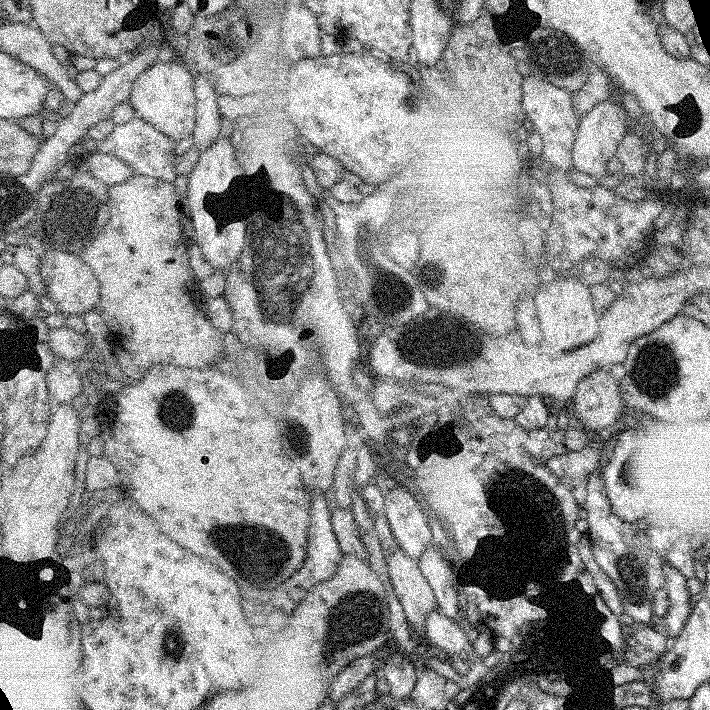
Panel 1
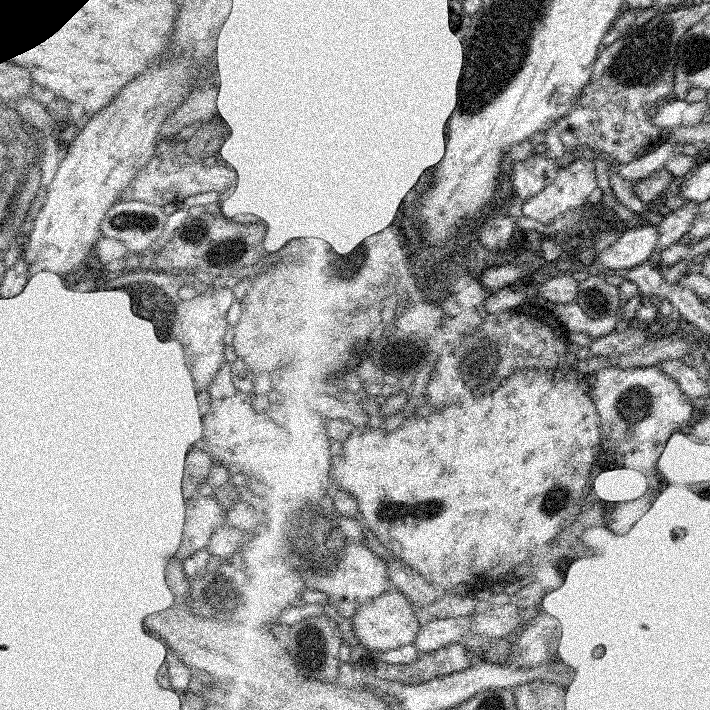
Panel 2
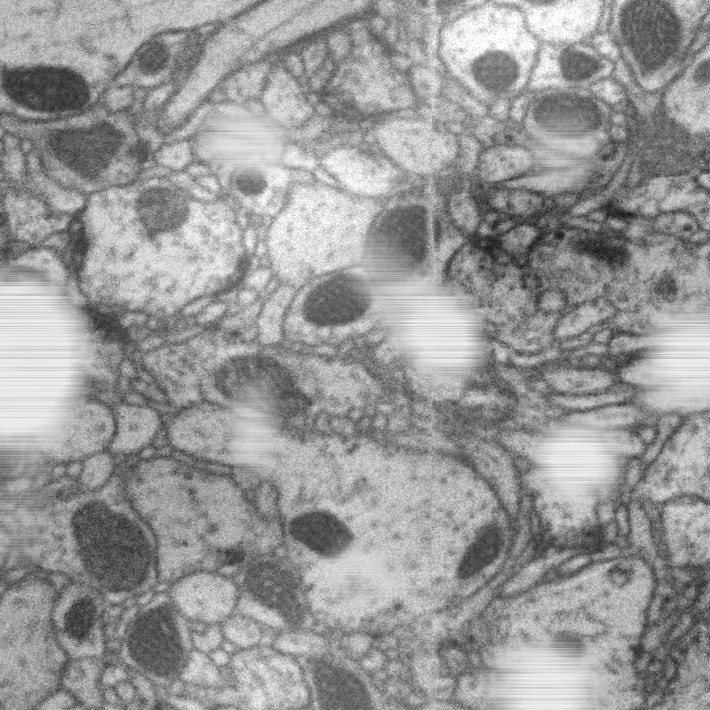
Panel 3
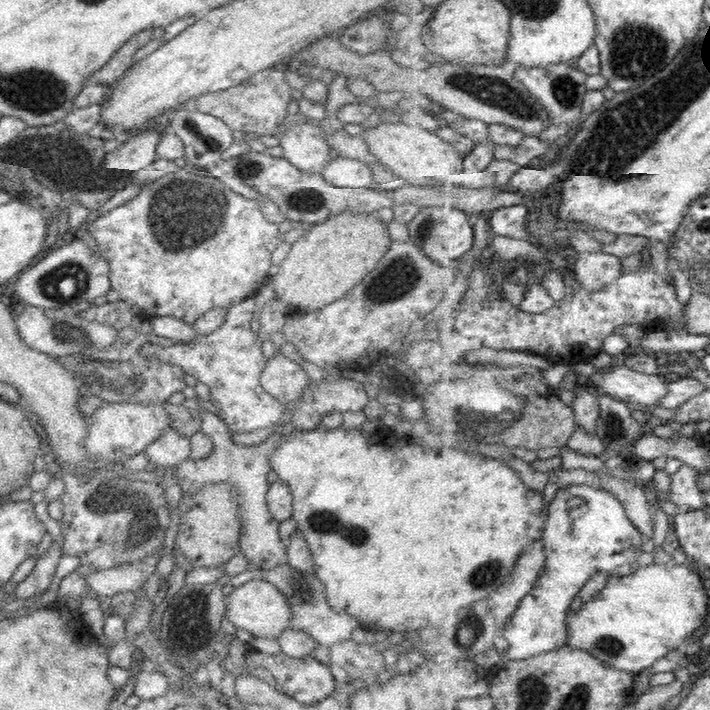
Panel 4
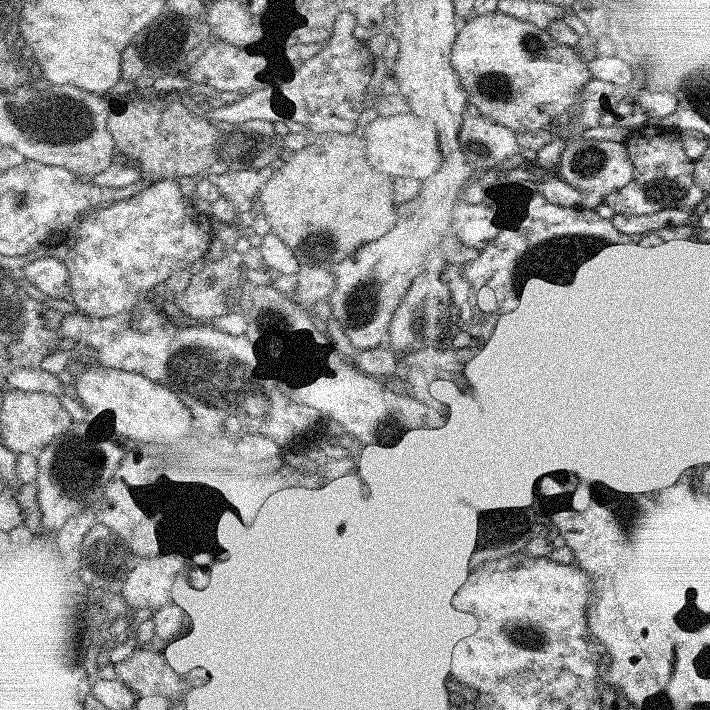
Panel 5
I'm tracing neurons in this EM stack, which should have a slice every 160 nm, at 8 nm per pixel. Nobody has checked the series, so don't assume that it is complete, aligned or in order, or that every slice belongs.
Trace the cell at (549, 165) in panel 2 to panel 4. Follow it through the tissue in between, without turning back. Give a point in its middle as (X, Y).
(593, 270)

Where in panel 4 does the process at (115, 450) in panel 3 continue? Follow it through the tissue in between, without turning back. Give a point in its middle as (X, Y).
(171, 448)

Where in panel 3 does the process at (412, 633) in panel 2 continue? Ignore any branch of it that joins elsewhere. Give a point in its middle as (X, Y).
(207, 598)

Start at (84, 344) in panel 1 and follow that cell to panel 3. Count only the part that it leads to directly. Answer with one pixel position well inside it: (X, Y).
(241, 633)

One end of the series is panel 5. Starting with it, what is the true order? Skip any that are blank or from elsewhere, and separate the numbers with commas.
5, 1, 3, 4, 2

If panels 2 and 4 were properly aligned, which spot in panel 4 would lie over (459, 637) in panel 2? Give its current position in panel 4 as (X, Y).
(335, 661)

